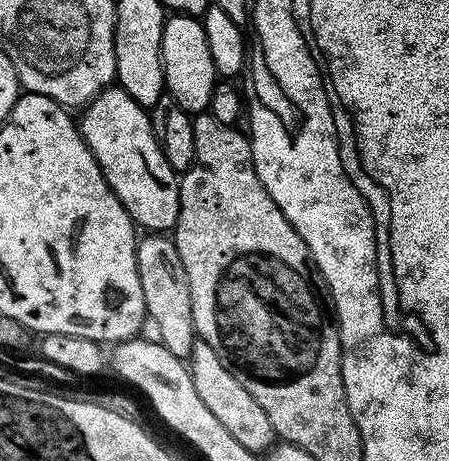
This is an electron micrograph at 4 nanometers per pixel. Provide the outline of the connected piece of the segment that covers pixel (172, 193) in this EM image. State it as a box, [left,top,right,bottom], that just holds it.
[80,87,179,231]

